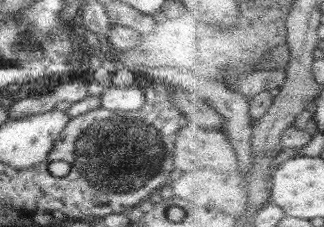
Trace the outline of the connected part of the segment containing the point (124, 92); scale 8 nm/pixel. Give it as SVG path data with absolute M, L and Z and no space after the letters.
M135 86L126 87L108 87L101 97L100 107L105 108L111 114L118 111L121 114L135 113L143 106L143 94Z

